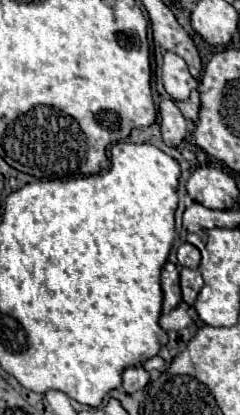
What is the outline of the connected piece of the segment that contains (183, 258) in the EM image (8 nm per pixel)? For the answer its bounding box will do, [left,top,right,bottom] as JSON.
[177,243,201,269]

